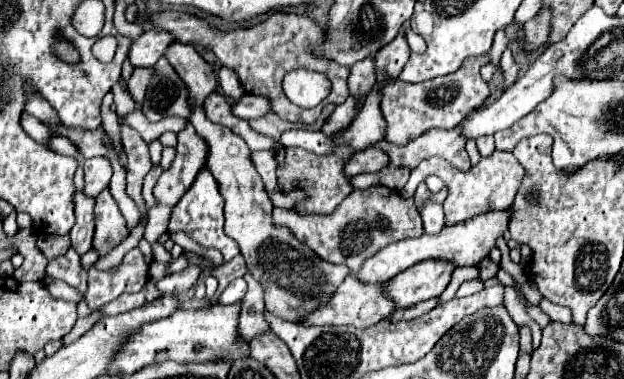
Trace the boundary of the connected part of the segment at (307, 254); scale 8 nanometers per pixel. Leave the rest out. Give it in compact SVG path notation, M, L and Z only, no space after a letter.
M192 106L190 124L208 142L210 150L206 166L216 178L220 194L226 200L224 232L230 238L236 238L240 252L246 258L248 272L262 284L266 310L292 322L296 318L302 318L302 314L316 310L316 306L328 302L330 294L346 278L348 268L324 262L308 246L296 242L296 238L292 238L288 230L272 226L272 202L264 190L260 174L252 164L250 148L240 136L220 124L208 122L200 106Z

